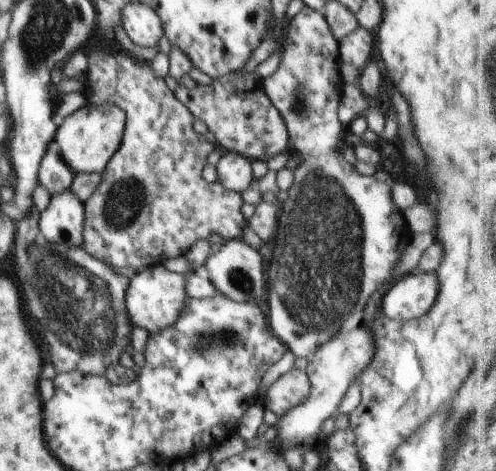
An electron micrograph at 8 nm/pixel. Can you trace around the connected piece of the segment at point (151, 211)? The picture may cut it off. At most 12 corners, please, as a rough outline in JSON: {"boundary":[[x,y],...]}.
{"boundary":[[105,46],[84,94],[126,114],[84,201],[82,247],[145,270],[242,196],[201,176],[217,145],[149,62]]}

